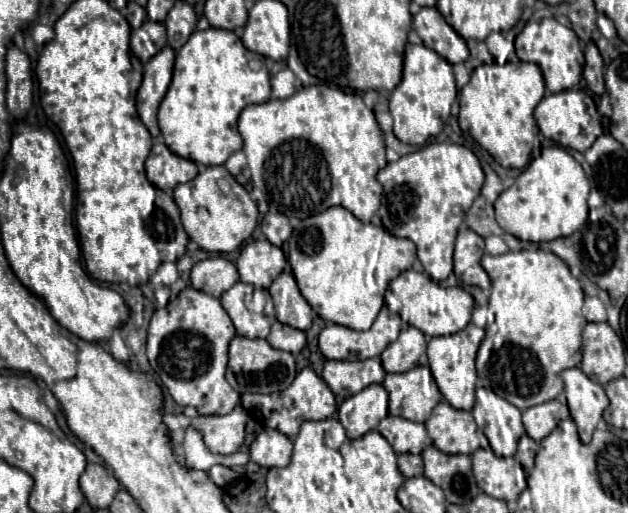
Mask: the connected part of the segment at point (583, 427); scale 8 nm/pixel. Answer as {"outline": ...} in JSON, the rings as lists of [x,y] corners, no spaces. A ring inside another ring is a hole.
{"outline":[[[578,367],[560,373],[564,379],[564,393],[568,399],[568,409],[578,425],[578,435],[582,443],[592,439],[592,433],[608,407],[608,397],[604,389],[590,381]]]}

